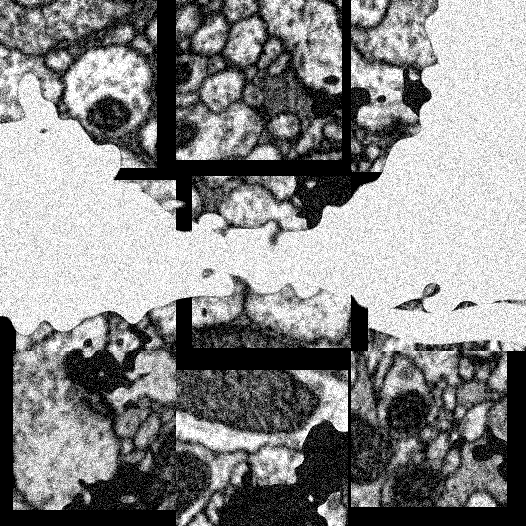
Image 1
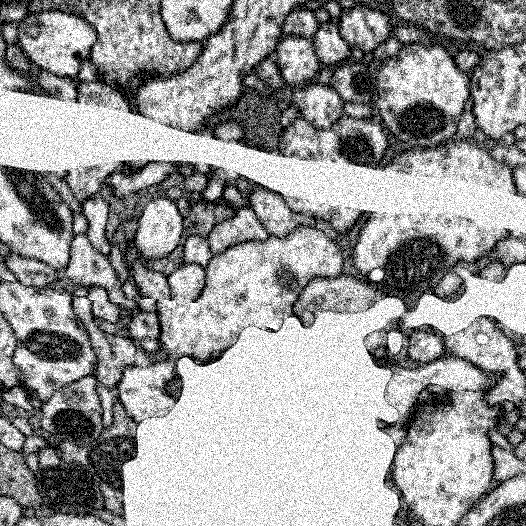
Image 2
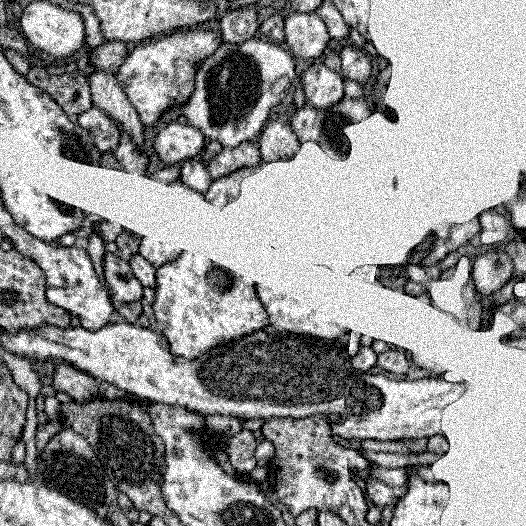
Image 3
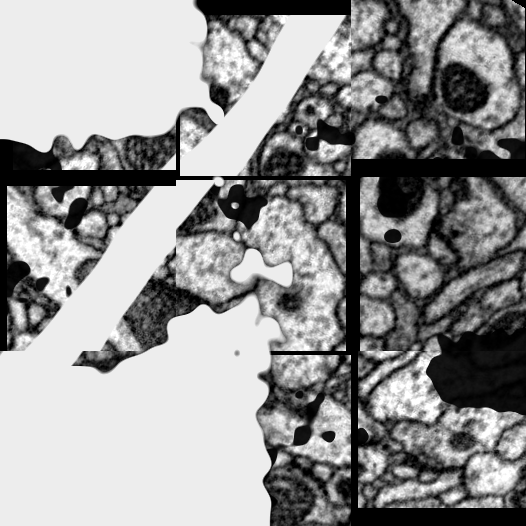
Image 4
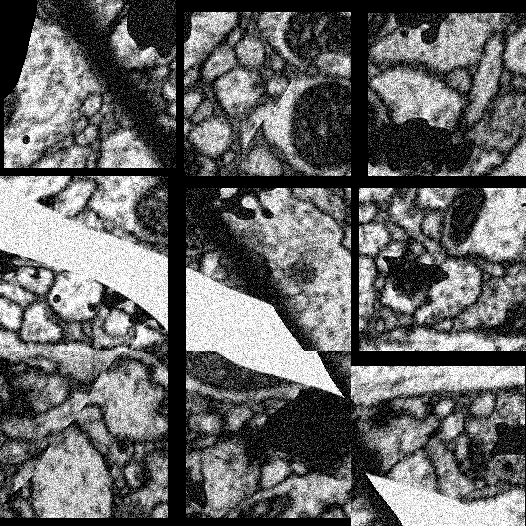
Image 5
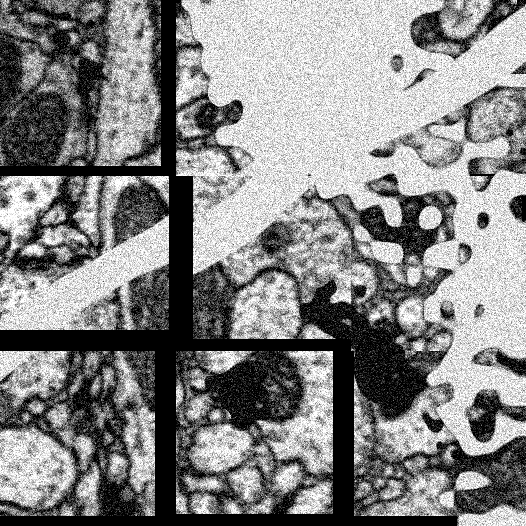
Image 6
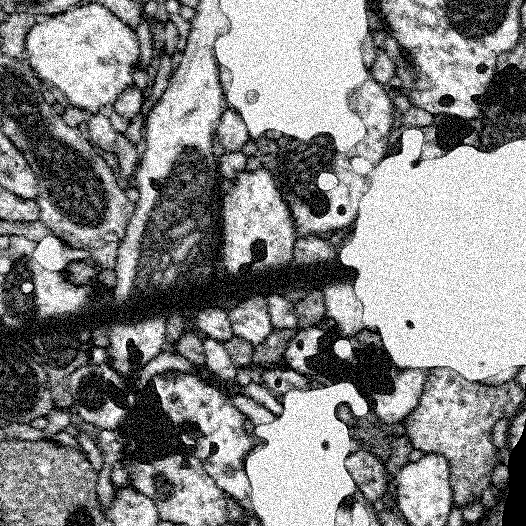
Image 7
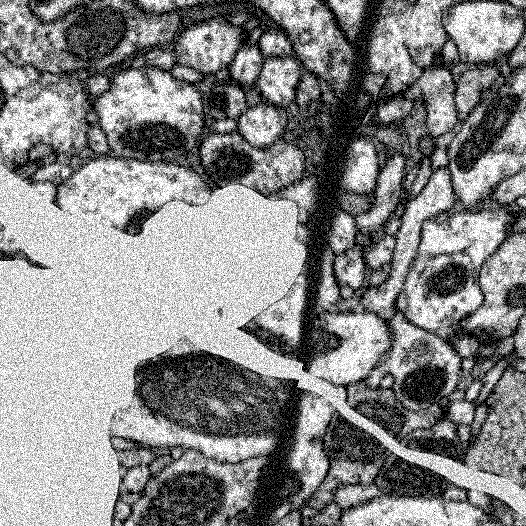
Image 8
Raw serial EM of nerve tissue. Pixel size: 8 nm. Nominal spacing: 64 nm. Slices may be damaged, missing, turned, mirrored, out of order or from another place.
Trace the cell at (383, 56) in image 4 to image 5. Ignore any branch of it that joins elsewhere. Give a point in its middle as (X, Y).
(251, 54)

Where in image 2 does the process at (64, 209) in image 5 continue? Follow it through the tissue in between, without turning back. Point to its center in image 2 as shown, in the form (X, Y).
(510, 253)

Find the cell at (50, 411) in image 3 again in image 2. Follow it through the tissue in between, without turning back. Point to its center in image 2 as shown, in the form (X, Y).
(33, 442)

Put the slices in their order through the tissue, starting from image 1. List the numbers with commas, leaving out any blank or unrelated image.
1, 2, 8, 7, 4, 3, 6, 5

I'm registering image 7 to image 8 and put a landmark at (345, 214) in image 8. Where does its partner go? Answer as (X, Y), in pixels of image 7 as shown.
(261, 333)

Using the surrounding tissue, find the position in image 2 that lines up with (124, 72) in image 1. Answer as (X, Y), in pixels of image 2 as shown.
(407, 71)

